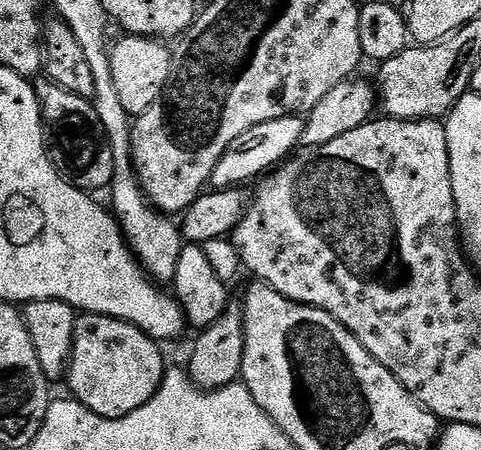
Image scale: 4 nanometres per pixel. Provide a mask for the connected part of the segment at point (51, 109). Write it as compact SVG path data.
M46 76L35 79L36 98L40 102L40 118L44 121L44 142L48 146L48 159L56 165L56 170L67 182L79 190L107 191L114 176L114 152L110 152L108 133L98 120L95 105L74 92L66 92Z

